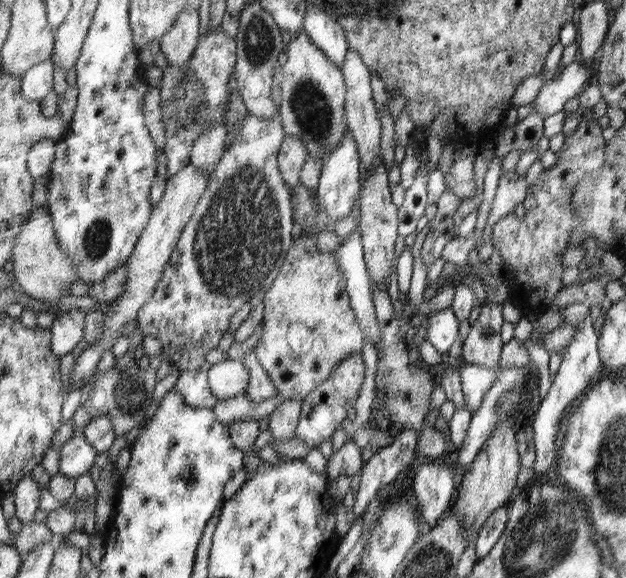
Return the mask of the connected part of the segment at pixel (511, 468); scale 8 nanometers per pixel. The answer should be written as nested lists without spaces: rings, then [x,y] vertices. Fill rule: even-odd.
[[[509,419],[509,422],[497,427],[492,438],[489,438],[488,444],[476,456],[459,481],[457,498],[452,504],[452,510],[456,512],[466,532],[472,536],[472,540],[476,539],[487,518],[509,500],[511,490],[515,488],[515,478],[521,468],[519,462],[521,456],[517,452],[517,438],[515,438],[516,426],[517,420]]]

